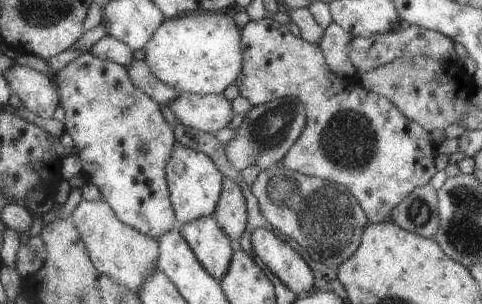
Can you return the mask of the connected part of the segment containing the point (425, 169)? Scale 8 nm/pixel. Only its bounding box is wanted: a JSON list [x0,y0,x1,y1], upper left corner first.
[232,17,436,224]

